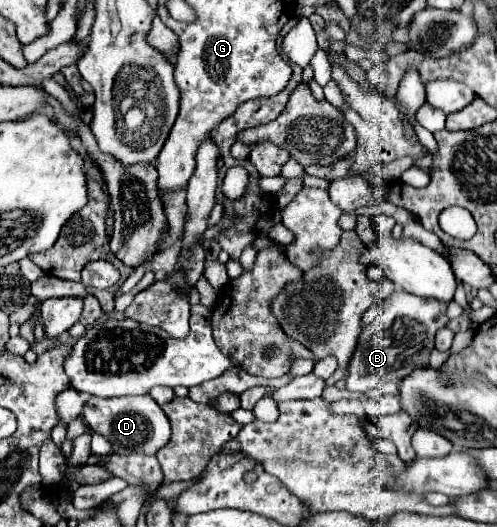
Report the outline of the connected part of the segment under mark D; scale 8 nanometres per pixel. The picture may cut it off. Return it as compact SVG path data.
M92 396L84 406L84 418L96 434L102 434L114 448L114 454L148 454L154 456L170 438L170 422L164 410L146 396L124 398L96 398Z

